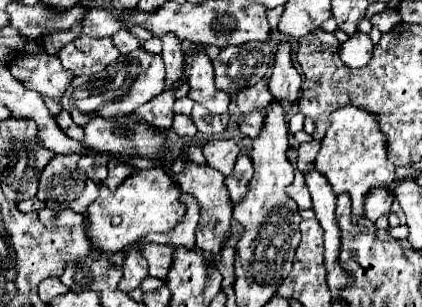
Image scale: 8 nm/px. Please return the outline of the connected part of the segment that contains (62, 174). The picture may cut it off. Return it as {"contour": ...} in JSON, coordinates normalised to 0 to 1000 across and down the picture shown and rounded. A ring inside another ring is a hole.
{"contour":[[[130,505],[126,531],[107,544],[92,583],[88,642],[130,687],[173,681],[197,694],[235,635],[235,609],[187,550],[182,524],[192,505]]]}

